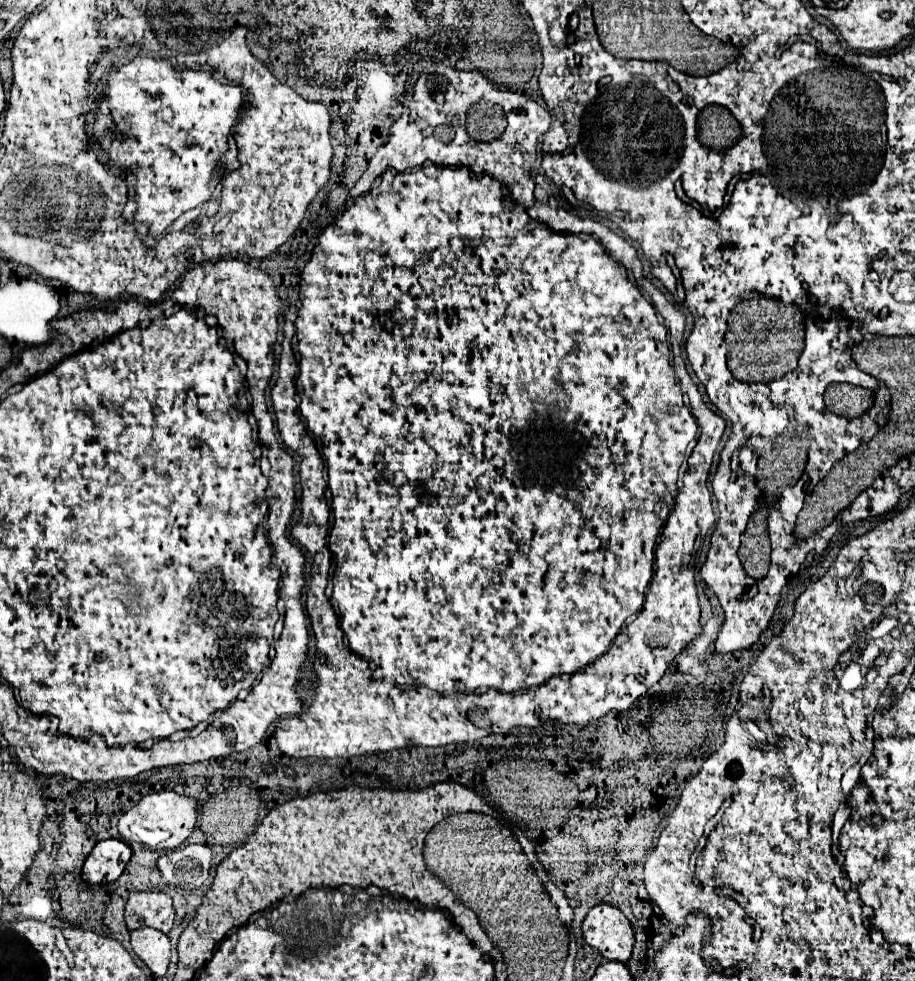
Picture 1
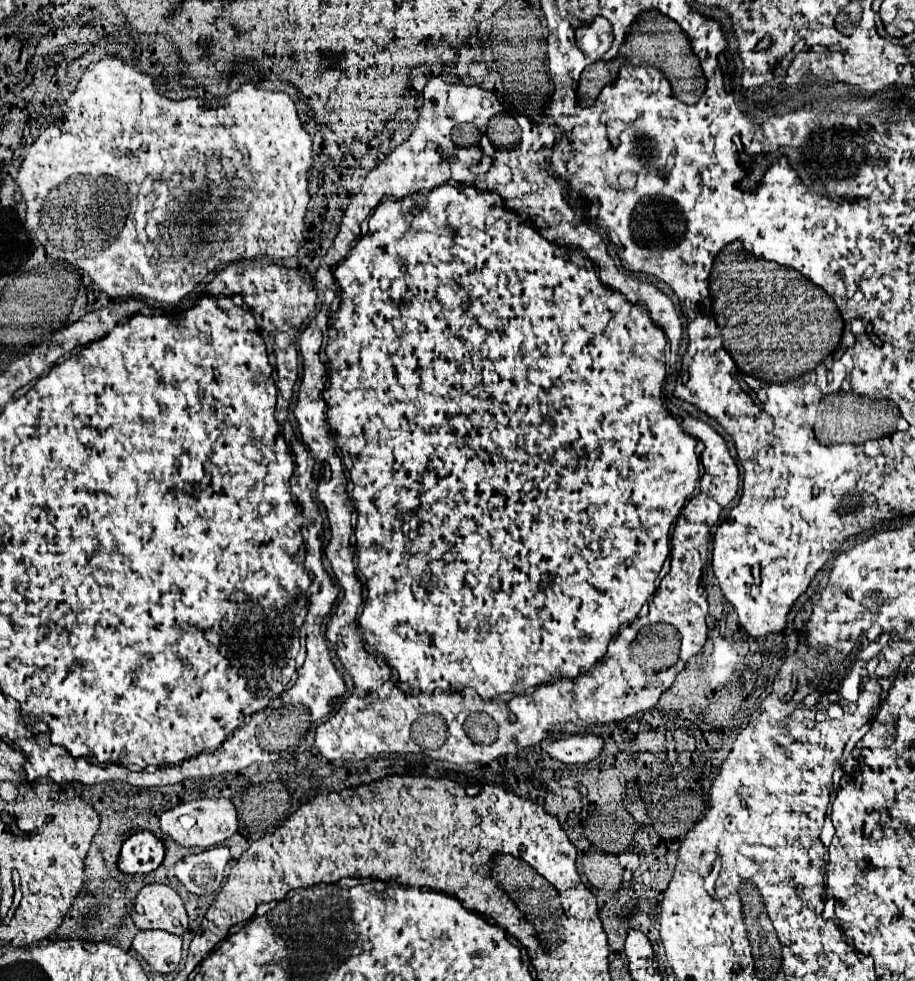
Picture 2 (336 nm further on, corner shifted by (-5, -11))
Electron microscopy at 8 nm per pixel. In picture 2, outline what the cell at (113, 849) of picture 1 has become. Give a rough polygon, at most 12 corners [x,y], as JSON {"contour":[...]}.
{"contour":[[150,831],[122,847],[124,873],[150,873],[164,861],[166,845]]}

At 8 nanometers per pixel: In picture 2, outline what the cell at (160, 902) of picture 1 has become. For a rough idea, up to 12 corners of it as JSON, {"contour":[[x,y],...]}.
{"contour":[[146,885],[132,919],[138,929],[182,935],[188,925],[180,895]]}

